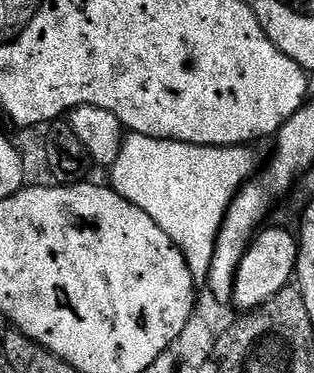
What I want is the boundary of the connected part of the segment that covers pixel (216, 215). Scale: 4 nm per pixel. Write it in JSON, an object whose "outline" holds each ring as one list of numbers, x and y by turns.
{"outline":[[133,132,124,135,121,154,109,166,109,187,133,202,133,206,145,210,169,234,186,258,195,281,203,282,215,257,215,243,229,206,240,188,256,175,251,150,247,146,186,144]]}

